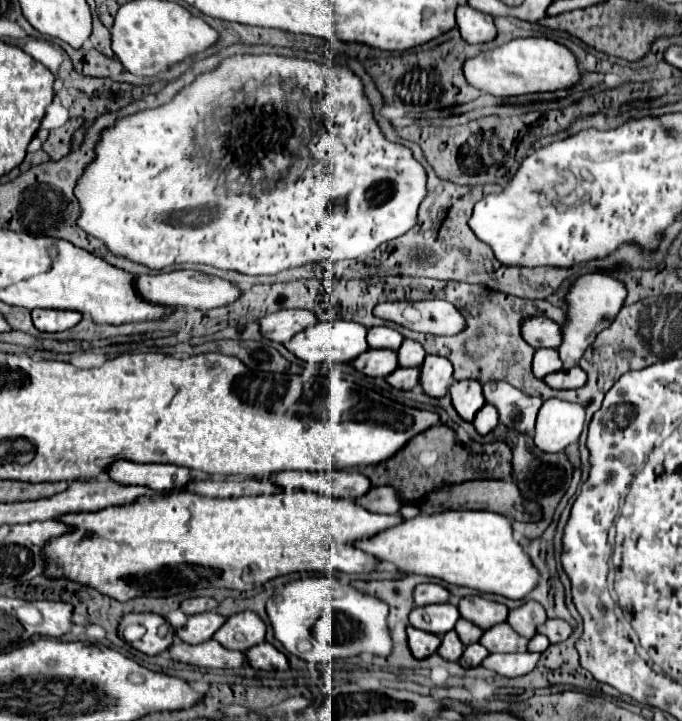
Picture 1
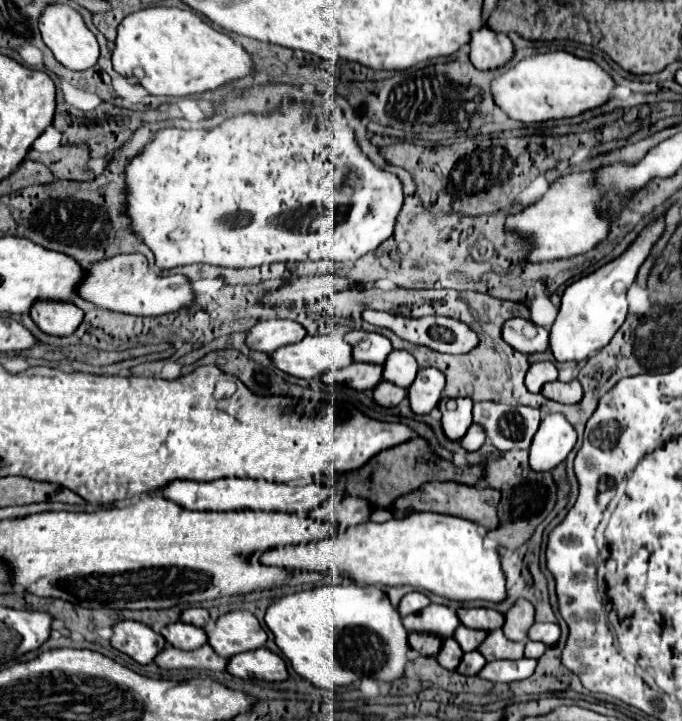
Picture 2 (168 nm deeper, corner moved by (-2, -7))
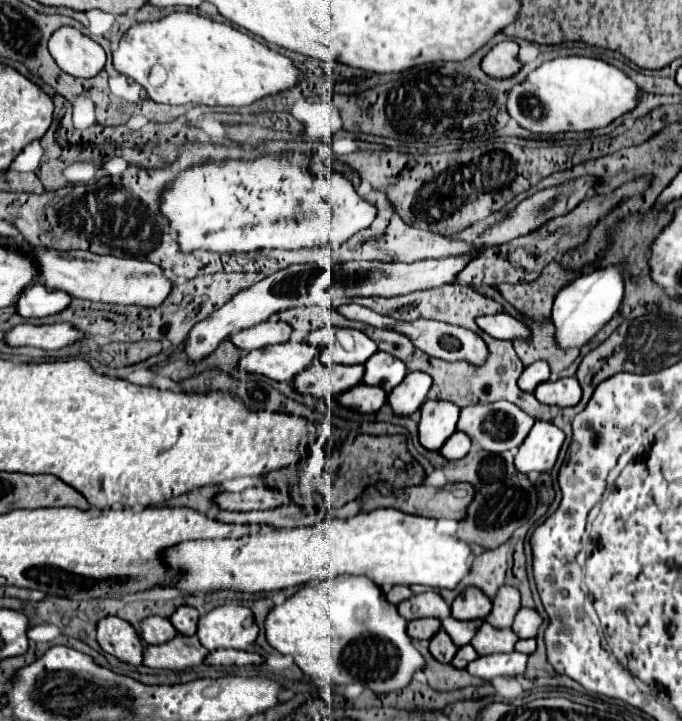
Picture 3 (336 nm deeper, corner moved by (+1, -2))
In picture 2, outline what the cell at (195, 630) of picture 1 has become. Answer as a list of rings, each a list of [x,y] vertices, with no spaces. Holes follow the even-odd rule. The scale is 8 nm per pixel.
[[[172,623],[172,625],[166,625],[162,631],[164,639],[172,645],[172,647],[178,647],[178,649],[188,649],[188,651],[194,651],[198,649],[200,645],[208,643],[208,635],[202,627],[194,627],[194,625],[188,625],[188,623]]]

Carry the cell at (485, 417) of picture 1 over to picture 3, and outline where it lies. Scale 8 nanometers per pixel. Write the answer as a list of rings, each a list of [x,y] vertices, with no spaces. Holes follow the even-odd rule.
[[[455,432],[453,436],[449,436],[445,440],[445,446],[441,446],[439,454],[443,458],[447,458],[447,460],[459,460],[459,458],[463,458],[469,452],[469,448],[471,448],[469,436],[463,434],[463,432]]]

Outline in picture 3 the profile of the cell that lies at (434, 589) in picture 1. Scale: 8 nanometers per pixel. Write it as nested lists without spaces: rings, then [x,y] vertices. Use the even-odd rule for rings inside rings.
[[[393,586],[385,596],[389,598],[389,602],[399,604],[399,602],[403,602],[407,596],[411,596],[411,590],[409,590],[407,586]]]

